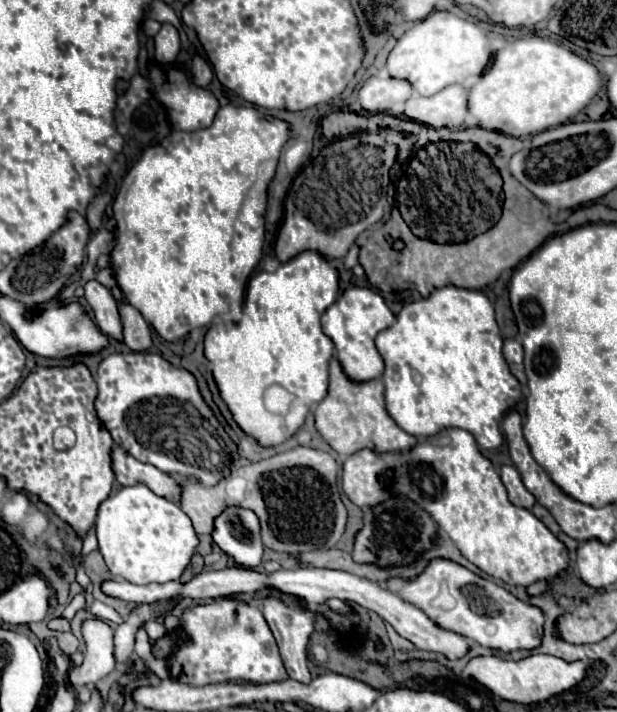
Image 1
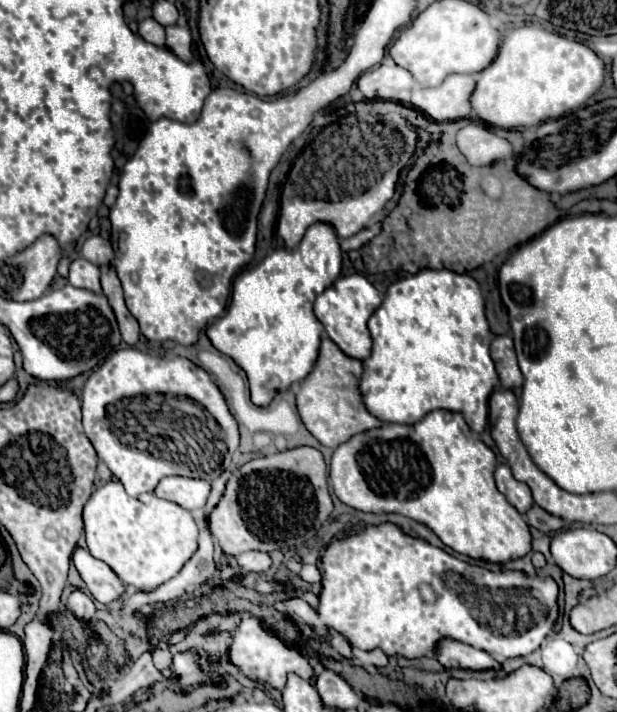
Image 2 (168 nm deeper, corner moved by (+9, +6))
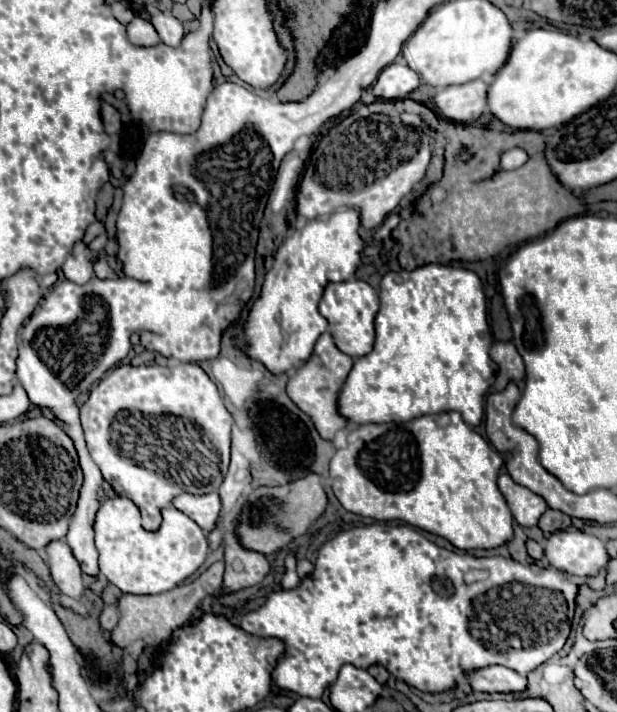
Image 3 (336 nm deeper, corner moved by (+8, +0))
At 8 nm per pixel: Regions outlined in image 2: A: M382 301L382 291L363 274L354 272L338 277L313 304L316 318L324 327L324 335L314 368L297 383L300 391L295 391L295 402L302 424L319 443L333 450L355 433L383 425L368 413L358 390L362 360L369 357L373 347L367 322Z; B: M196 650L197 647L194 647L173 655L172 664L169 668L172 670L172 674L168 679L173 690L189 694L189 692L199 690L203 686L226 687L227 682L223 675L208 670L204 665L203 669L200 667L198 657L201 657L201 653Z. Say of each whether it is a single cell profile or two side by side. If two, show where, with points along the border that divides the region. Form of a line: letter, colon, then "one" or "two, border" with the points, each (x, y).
A: two, border (324, 335), (326, 334), (331, 338), (342, 351), (361, 361)
B: one

